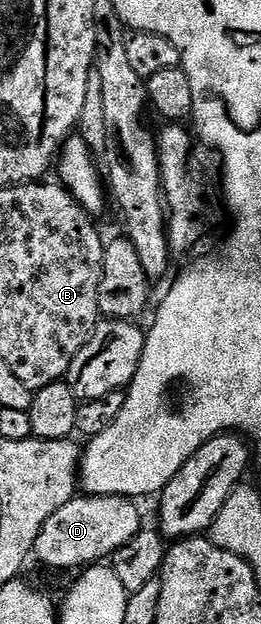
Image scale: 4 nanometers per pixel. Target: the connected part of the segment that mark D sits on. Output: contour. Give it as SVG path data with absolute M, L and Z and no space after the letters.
M83 494L70 499L68 505L62 505L44 521L44 529L40 529L34 542L33 558L38 558L46 567L59 567L62 571L109 560L114 552L128 545L128 541L143 530L142 515L134 503L137 502L125 495Z

